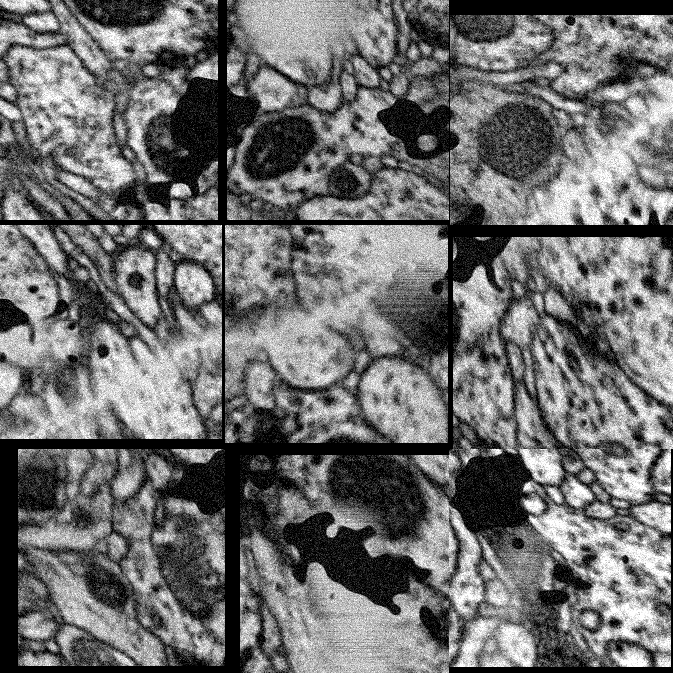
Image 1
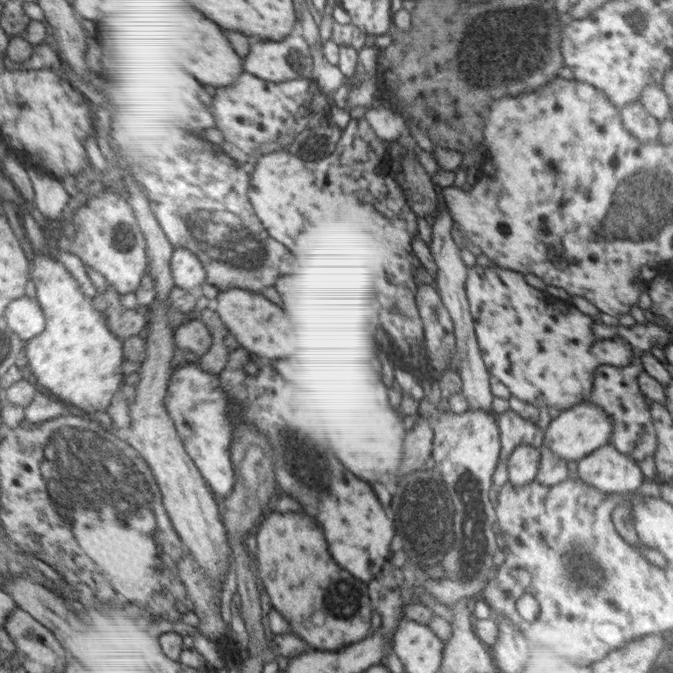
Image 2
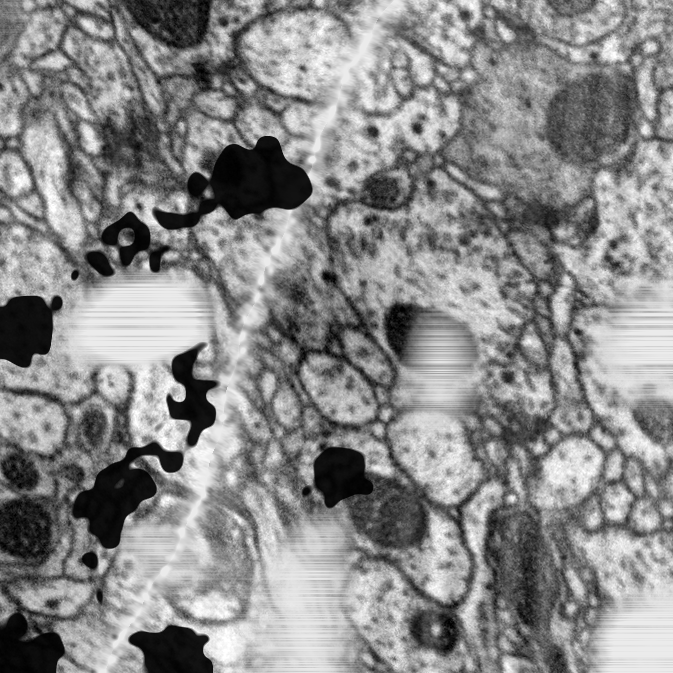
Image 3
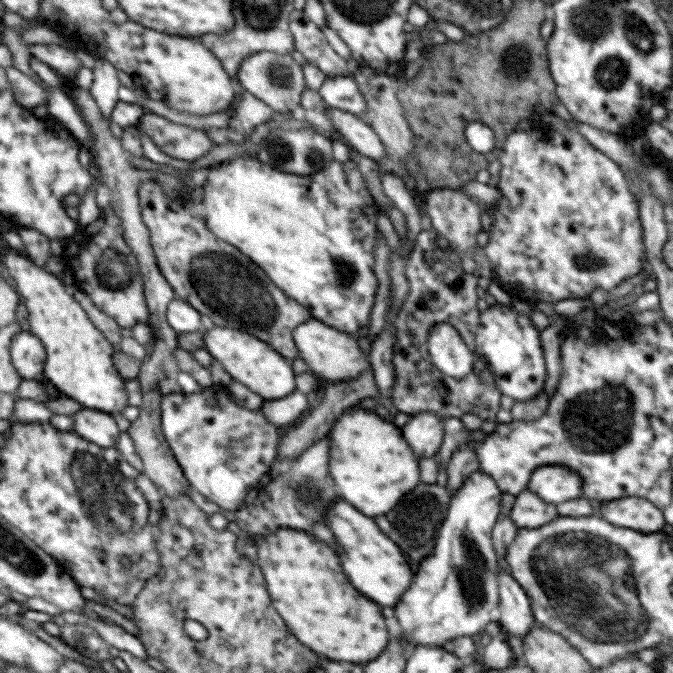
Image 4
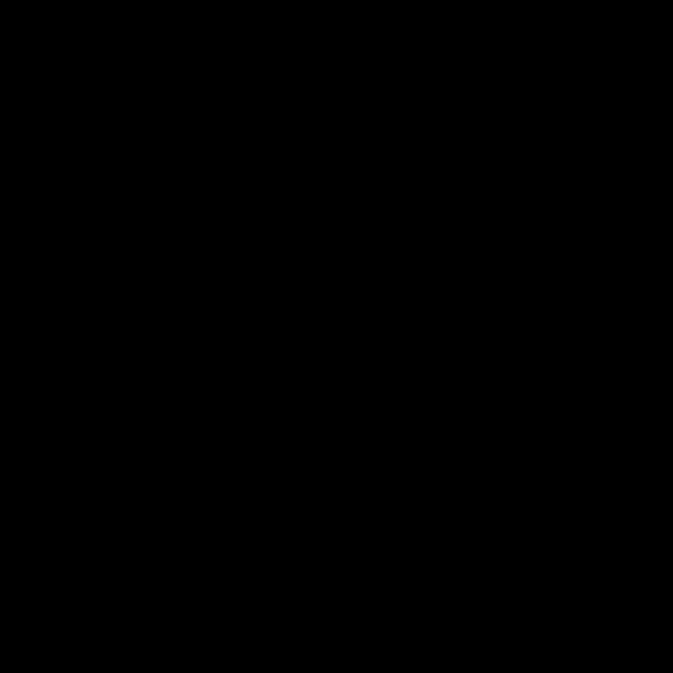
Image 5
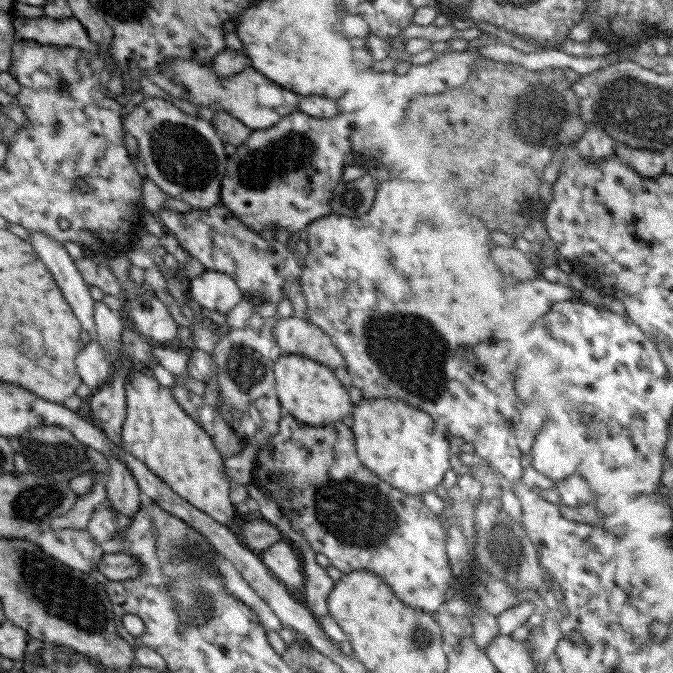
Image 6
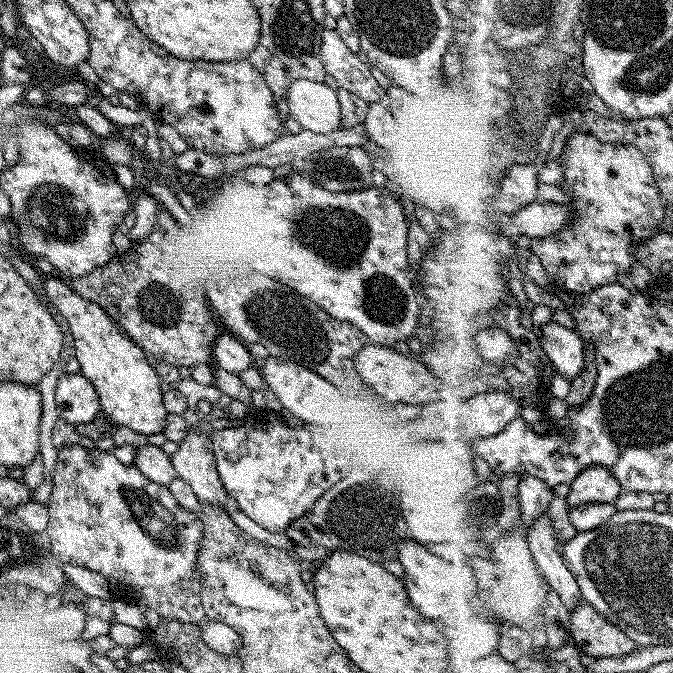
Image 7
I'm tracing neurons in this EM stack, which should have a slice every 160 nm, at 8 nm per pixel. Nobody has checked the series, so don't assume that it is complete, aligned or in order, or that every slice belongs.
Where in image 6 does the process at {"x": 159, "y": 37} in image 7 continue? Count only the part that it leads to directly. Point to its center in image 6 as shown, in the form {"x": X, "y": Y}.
{"x": 290, "y": 39}

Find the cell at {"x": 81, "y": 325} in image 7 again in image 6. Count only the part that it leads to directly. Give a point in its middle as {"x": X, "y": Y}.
{"x": 158, "y": 431}

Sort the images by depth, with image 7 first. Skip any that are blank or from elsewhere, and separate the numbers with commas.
7, 4, 2, 3, 1, 6

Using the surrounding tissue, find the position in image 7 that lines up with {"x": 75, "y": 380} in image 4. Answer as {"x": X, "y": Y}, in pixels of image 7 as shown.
{"x": 127, "y": 415}

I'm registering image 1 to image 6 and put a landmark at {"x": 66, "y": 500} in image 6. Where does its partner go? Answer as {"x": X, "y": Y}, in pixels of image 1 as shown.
{"x": 80, "y": 466}

